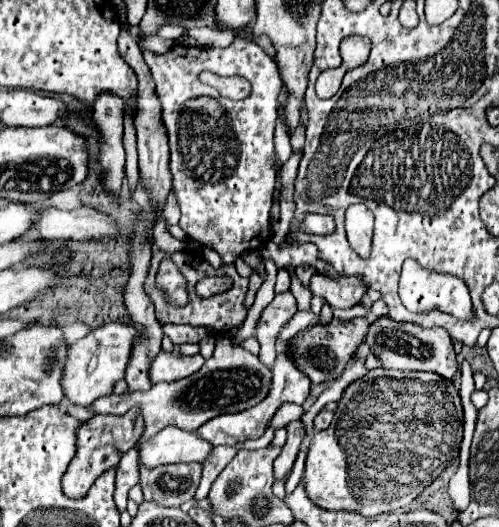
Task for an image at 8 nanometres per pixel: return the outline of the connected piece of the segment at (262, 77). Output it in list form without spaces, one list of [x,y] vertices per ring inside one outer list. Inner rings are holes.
[[[235,38],[229,48],[191,48],[179,44],[165,54],[153,54],[141,50],[143,58],[151,70],[155,82],[155,94],[161,100],[161,120],[167,128],[171,158],[169,168],[173,174],[173,192],[181,208],[179,226],[185,234],[203,246],[213,248],[225,264],[233,264],[237,256],[247,250],[255,250],[269,240],[271,222],[269,210],[275,188],[275,172],[271,170],[273,148],[273,130],[277,120],[277,94],[279,94],[279,70],[275,62],[253,42]],[[203,70],[219,70],[221,74],[239,74],[247,78],[253,86],[253,92],[245,100],[227,100],[213,92],[211,86],[199,82]]]

